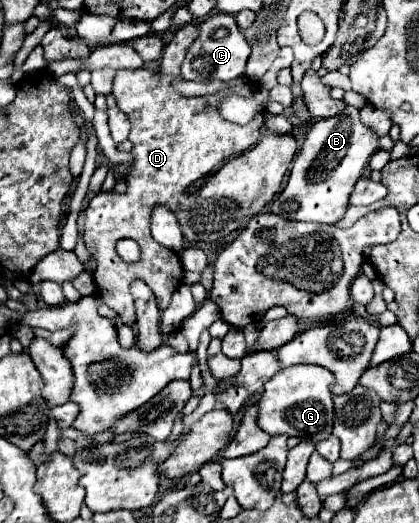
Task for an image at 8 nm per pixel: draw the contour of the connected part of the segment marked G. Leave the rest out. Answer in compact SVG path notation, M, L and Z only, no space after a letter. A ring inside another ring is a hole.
M291 365L281 369L263 385L263 395L257 403L259 427L269 435L291 435L299 439L311 439L313 443L327 439L333 427L333 395L329 385L333 375L319 365Z

